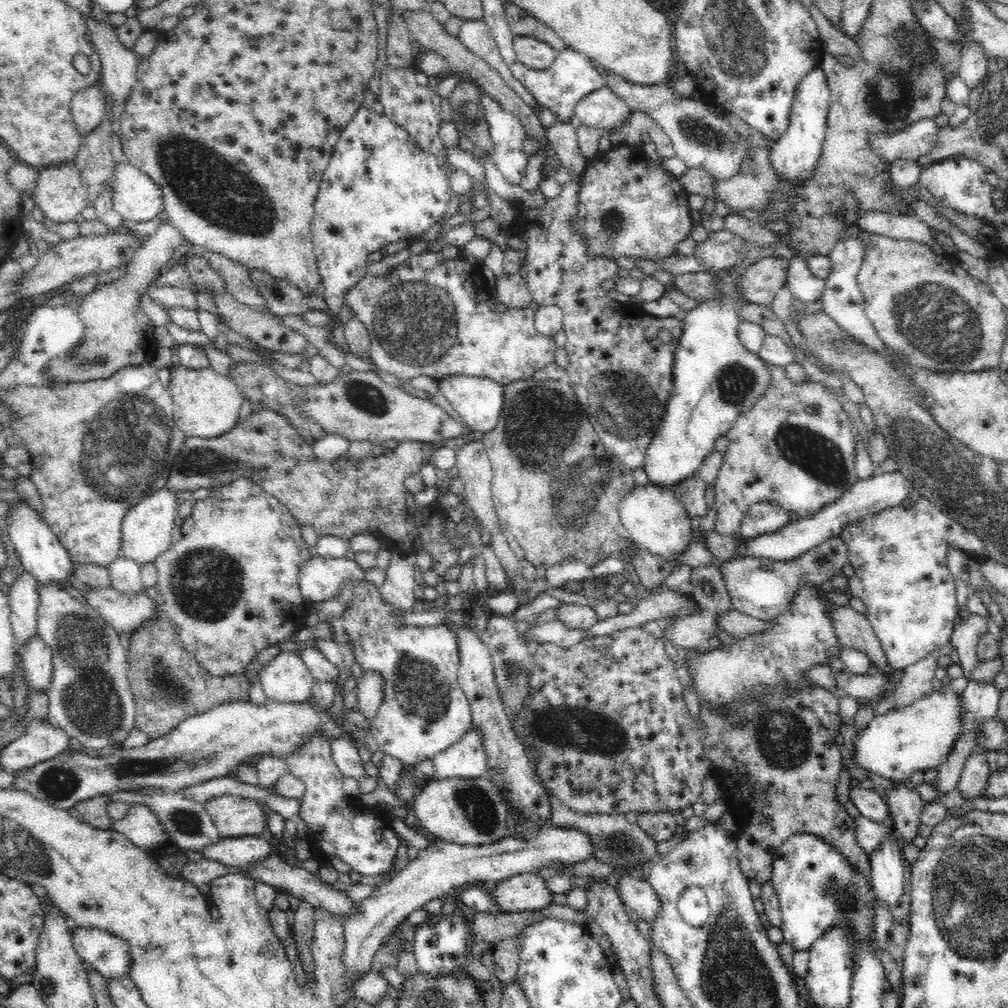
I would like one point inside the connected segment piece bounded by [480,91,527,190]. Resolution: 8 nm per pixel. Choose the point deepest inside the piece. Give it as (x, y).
(507, 133)

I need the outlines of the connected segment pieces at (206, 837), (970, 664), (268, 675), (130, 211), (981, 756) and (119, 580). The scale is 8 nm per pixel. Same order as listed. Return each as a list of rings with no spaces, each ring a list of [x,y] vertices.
[[[116,791],[109,794],[109,799],[115,802],[131,804],[144,804],[155,812],[156,817],[163,829],[169,835],[170,840],[175,843],[183,854],[187,850],[200,851],[204,846],[216,844],[222,837],[217,831],[212,817],[206,812],[206,807],[194,801],[184,799],[184,794],[178,791],[163,791],[156,794],[143,794],[137,791]]]
[[[969,613],[968,618],[962,616],[958,624],[953,627],[950,643],[958,651],[960,667],[964,672],[962,677],[968,682],[972,681],[970,675],[978,663],[976,644],[980,636],[986,633],[988,633],[986,618],[976,613]]]
[[[283,651],[275,658],[271,658],[267,664],[261,664],[256,677],[266,698],[286,704],[307,701],[312,695],[312,686],[316,681],[298,653]]]
[[[117,163],[112,184],[112,206],[123,219],[148,222],[163,212],[163,190],[133,164]]]
[[[974,750],[966,759],[957,782],[957,789],[966,801],[974,800],[974,798],[986,799],[988,776],[990,776],[990,766],[986,755],[981,751]]]
[[[121,556],[107,568],[110,573],[112,588],[122,593],[143,593],[146,587],[141,578],[141,565]]]

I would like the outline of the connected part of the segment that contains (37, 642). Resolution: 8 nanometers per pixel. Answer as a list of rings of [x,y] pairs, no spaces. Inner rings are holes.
[[[36,635],[26,642],[21,658],[27,684],[34,690],[47,691],[54,673],[52,648]]]

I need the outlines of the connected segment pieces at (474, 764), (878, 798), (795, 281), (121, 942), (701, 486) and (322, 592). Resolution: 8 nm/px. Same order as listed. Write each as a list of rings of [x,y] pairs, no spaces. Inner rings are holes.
[[[472,724],[458,743],[434,756],[433,763],[432,778],[436,780],[475,779],[484,776],[487,754],[477,728]]]
[[[853,784],[849,790],[849,800],[856,805],[860,815],[877,823],[890,818],[890,811],[885,797],[882,797],[877,788],[865,789]]]
[[[796,254],[790,260],[787,274],[787,287],[793,298],[806,302],[819,302],[825,287],[825,280],[816,278],[807,265],[807,256]]]
[[[74,925],[73,947],[86,966],[95,968],[104,980],[128,976],[132,953],[128,940],[104,929]]]
[[[696,475],[676,484],[672,489],[693,521],[704,517],[709,509],[704,496],[706,488],[707,484]]]
[[[313,557],[304,564],[299,574],[300,591],[303,598],[310,604],[318,604],[339,597],[347,582],[356,586],[366,583],[366,572],[354,560]]]

